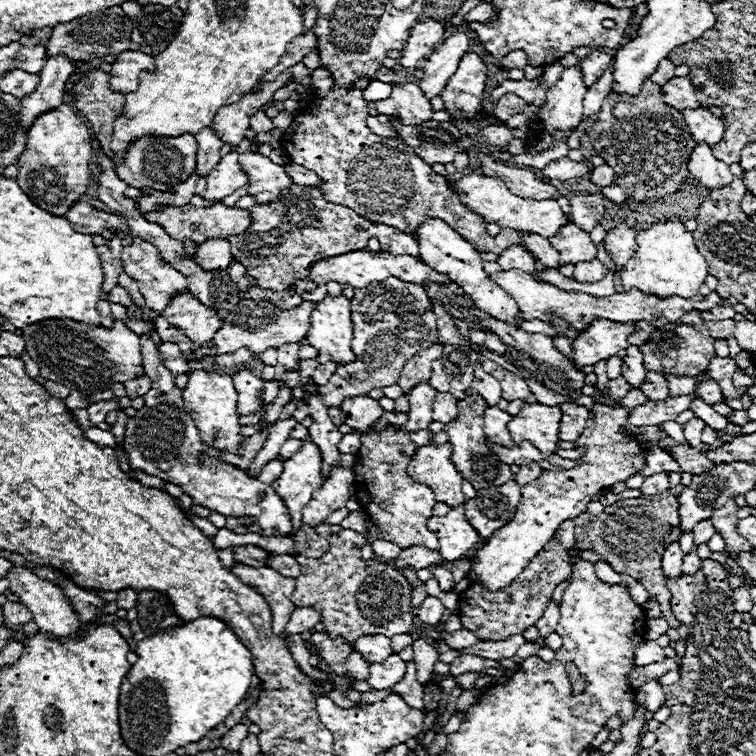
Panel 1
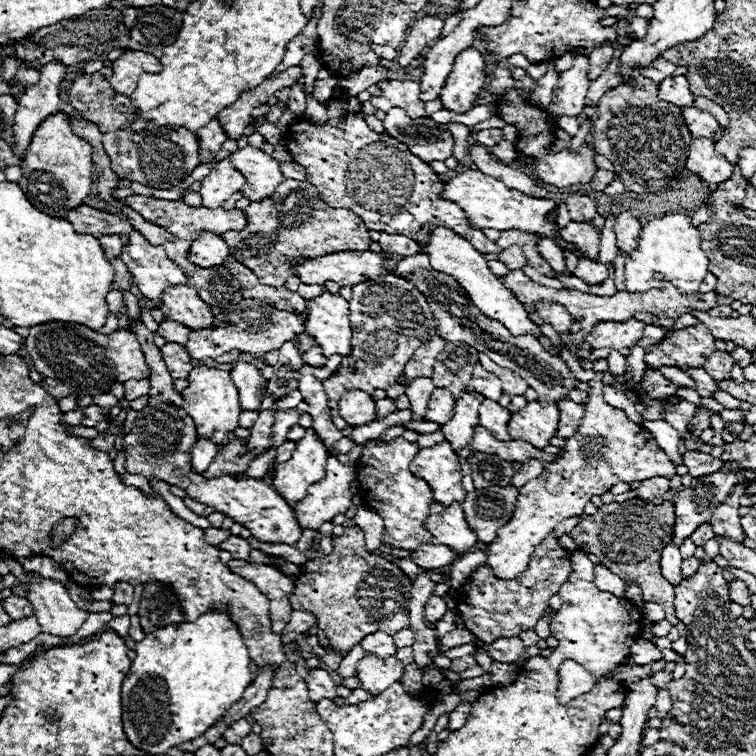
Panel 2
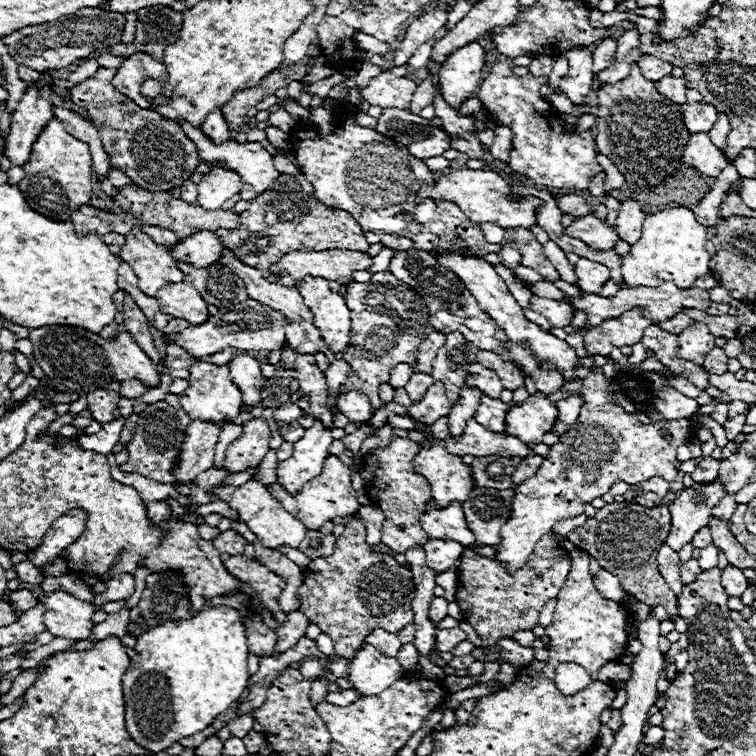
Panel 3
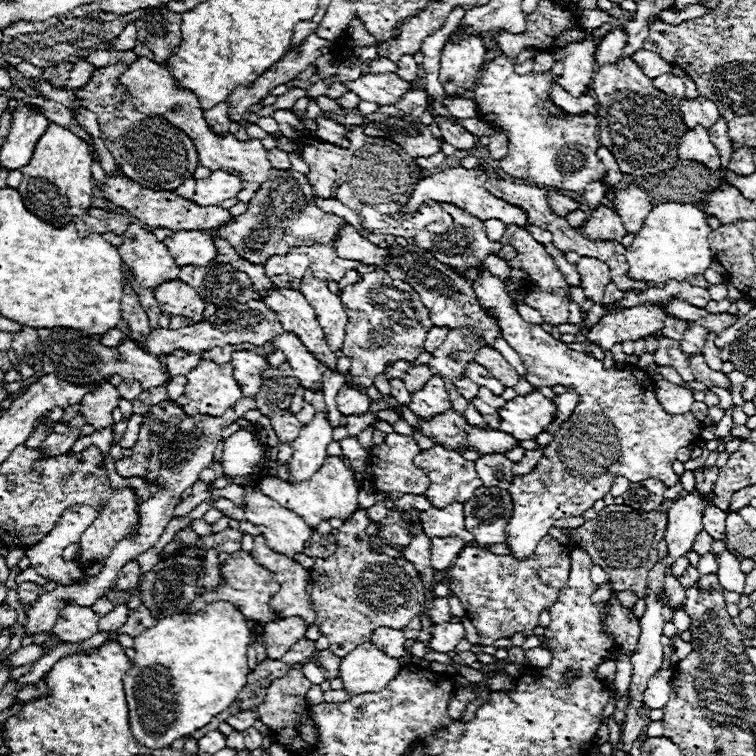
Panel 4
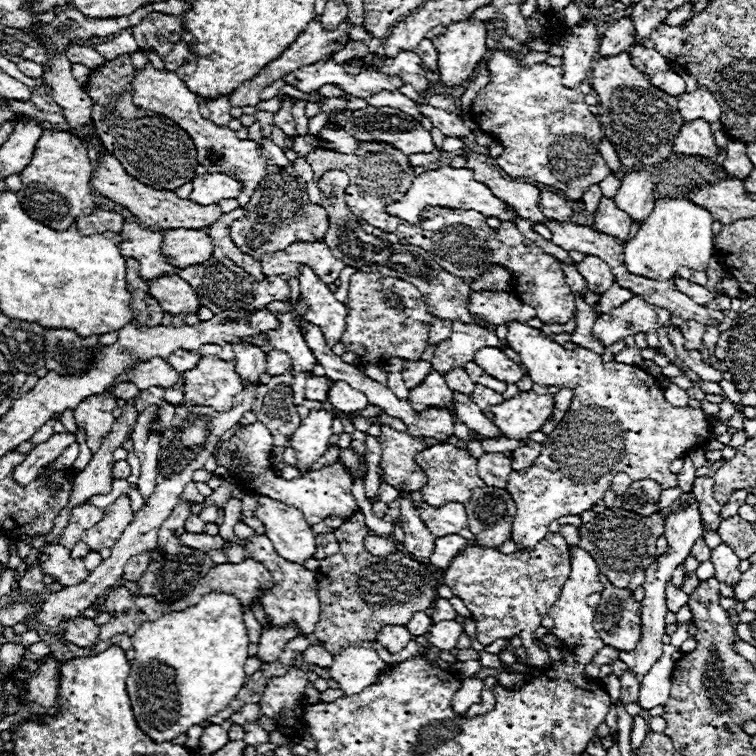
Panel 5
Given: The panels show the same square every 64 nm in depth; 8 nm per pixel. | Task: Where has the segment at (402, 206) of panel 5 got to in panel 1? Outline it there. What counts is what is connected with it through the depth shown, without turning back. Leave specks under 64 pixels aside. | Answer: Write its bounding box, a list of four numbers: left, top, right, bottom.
[452,172,572,238]

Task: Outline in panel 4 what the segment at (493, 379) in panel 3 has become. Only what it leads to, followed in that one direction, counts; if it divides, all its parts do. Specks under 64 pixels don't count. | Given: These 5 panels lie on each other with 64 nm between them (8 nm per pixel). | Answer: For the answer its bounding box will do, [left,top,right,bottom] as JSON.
[464,362,504,396]

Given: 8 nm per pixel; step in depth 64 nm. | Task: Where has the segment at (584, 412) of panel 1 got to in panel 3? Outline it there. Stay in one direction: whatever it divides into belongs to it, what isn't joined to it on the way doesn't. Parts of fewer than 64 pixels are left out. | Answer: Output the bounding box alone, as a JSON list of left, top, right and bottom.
[552,396,583,436]

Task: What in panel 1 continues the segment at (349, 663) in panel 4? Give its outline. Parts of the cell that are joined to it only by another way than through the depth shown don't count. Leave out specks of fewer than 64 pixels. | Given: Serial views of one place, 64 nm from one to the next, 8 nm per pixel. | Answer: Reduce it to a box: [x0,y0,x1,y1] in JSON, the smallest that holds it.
[366,654,406,690]

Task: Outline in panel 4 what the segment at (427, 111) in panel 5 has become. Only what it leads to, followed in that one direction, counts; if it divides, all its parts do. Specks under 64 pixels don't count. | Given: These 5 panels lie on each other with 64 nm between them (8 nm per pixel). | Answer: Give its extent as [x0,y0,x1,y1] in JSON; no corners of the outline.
[434,114,478,150]

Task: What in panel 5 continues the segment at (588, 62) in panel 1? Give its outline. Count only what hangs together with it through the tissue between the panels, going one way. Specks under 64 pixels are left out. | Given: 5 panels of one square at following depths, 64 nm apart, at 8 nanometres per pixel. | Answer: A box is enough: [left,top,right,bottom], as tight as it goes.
[598,18,634,58]

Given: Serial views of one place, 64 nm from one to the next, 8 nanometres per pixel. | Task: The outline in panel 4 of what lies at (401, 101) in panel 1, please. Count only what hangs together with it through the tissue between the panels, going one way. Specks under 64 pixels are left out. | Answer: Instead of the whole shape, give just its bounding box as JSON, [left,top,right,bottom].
[346,72,414,106]

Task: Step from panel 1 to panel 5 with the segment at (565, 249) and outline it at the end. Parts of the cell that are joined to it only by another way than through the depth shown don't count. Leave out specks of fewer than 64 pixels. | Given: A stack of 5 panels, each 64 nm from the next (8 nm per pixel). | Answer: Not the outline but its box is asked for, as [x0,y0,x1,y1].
[592,198,632,240]

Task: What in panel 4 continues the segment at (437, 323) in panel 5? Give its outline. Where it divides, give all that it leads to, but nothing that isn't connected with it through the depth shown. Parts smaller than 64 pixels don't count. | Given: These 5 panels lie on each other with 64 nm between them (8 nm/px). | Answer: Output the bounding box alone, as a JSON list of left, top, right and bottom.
[424,326,448,354]

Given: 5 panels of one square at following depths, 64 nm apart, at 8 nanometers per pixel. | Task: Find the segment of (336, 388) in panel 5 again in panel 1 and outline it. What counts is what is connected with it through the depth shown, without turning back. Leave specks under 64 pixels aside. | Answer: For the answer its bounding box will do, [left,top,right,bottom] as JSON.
[340,396,384,434]

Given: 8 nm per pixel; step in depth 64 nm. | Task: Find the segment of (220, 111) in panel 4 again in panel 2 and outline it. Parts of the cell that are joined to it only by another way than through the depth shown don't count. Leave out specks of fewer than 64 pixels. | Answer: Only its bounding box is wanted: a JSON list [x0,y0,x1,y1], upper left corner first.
[196,118,226,164]

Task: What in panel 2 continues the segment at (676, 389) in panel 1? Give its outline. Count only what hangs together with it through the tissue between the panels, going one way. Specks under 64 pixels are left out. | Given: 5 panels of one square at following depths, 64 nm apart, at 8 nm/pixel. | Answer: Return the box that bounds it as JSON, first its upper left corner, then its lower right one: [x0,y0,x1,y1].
[660,366,696,388]

